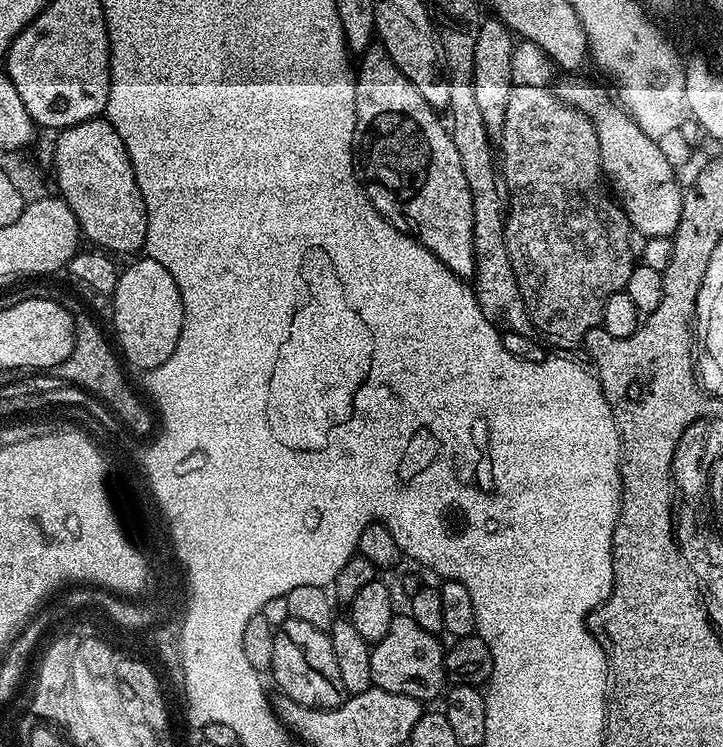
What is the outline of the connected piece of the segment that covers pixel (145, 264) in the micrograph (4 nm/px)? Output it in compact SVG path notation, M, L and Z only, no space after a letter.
M147 258L134 261L121 271L110 303L112 324L116 327L114 340L129 365L132 363L141 370L157 368L170 358L170 354L174 354L174 346L178 346L178 338L182 334L184 307L178 286L166 266Z

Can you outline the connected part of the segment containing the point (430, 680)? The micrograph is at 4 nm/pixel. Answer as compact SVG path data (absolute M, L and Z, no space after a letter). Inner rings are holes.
M393 615L390 630L386 630L386 638L371 645L370 674L373 685L390 694L406 694L406 698L414 698L421 702L432 700L436 695L439 697L446 688L446 648L443 643L440 645L440 639L437 633L422 630L422 626L414 622L412 615Z

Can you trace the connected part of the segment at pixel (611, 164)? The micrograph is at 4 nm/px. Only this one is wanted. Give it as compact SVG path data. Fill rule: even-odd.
M564 78L560 85L554 88L554 93L563 104L569 104L577 112L581 112L587 120L596 128L598 134L598 150L600 151L600 165L604 175L624 213L628 215L628 222L641 237L651 238L654 236L671 237L676 231L678 222L682 218L682 202L684 201L685 189L680 188L680 180L677 169L666 162L662 155L659 143L652 140L637 126L631 117L621 108L621 105L611 100L596 84L587 84L584 80L572 81L572 78Z

